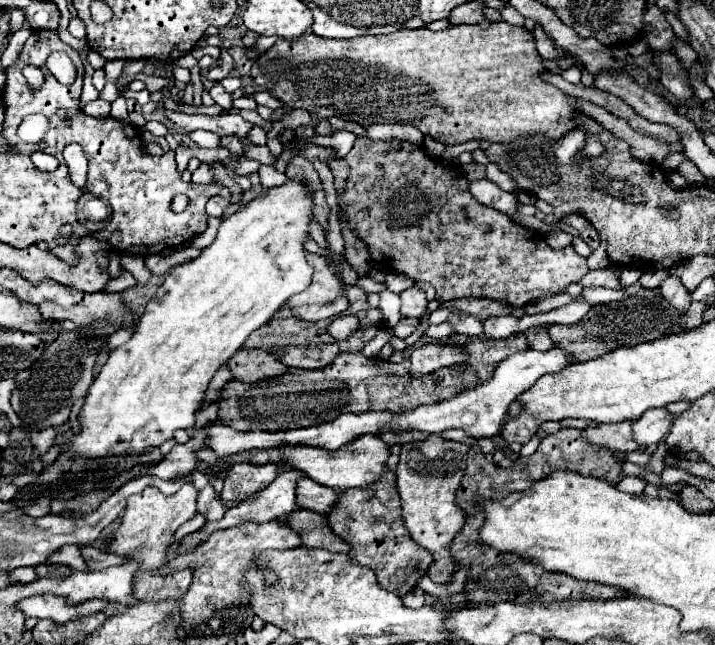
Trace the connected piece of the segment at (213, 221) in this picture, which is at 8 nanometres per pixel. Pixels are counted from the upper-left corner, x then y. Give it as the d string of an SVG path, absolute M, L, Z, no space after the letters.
M209 217L207 229L200 235L195 236L190 241L190 245L201 250L208 247L216 238L221 218Z

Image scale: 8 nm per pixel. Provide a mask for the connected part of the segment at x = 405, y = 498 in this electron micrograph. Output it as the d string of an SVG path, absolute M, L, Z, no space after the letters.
M430 434L426 440L408 442L400 446L400 462L396 468L396 486L402 500L404 524L420 546L434 554L434 564L430 566L430 580L436 584L446 584L452 580L454 562L450 558L450 542L454 534L464 526L464 512L456 506L454 494L466 470L468 446L464 442L444 440L438 434Z

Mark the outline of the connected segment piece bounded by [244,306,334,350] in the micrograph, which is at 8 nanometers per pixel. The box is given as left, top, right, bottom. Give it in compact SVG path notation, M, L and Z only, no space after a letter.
M284 306L282 310L278 310L274 314L274 318L254 330L248 338L244 348L262 348L262 350L270 350L270 348L278 348L278 346L286 346L286 344L296 344L296 346L308 346L308 344L324 344L324 342L334 342L334 338L326 332L326 326L332 322L330 320L322 320L322 322L304 322L298 320L296 316L292 316L290 308Z

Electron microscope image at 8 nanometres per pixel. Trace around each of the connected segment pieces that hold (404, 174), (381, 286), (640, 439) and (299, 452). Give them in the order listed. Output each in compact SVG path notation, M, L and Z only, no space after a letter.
M358 138L354 148L346 154L346 162L350 166L350 176L346 180L346 190L338 196L340 200L340 210L342 210L342 216L346 218L346 224L348 228L366 244L368 252L370 252L370 264L372 268L376 270L384 270L384 272L396 272L396 274L404 274L408 276L410 280L414 282L430 282L436 290L436 300L440 304L444 302L452 302L452 300L460 300L460 298L488 298L488 300L496 300L496 302L502 302L502 304L510 304L510 306L524 306L524 304L530 304L532 300L540 298L540 296L548 296L548 294L558 294L558 292L564 292L564 288L572 282L578 282L586 272L588 272L588 266L586 266L586 258L578 256L572 246L564 248L564 250L552 250L546 240L542 238L542 234L534 232L534 230L528 230L528 228L522 228L518 222L514 222L512 218L508 218L506 214L498 212L496 208L488 208L484 204L478 204L474 200L474 196L468 192L468 180L466 176L456 176L452 172L448 172L448 168L442 166L442 162L426 156L426 152L420 148L420 146L414 146L410 142L402 142L402 140L388 140L388 142L382 142L382 140L370 140L370 138Z
M369 276L363 278L359 277L356 285L363 288L366 293L380 293L386 289L385 283L376 282Z
M652 408L652 410L644 412L638 420L632 422L634 442L638 442L638 446L642 446L642 448L662 442L670 430L672 420L674 418L664 408Z
M362 434L354 442L338 450L324 450L324 448L306 446L306 444L282 444L280 452L286 466L304 472L308 478L312 478L318 484L338 488L338 490L364 488L376 482L388 458L388 446L382 442L380 436L374 436L374 434Z

